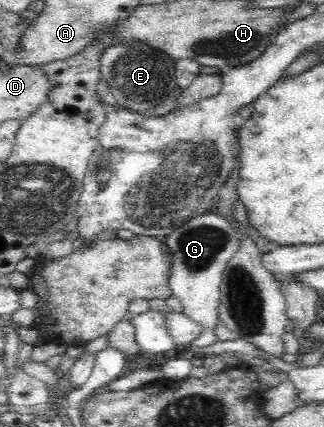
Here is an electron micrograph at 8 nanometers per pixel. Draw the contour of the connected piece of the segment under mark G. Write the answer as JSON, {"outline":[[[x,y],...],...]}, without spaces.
{"outline":[[[211,210],[189,219],[184,226],[161,239],[163,245],[167,246],[169,258],[172,258],[167,288],[183,304],[182,314],[199,326],[199,333],[189,346],[209,346],[218,341],[215,326],[220,318],[222,275],[238,250],[238,233],[227,226],[227,221],[221,219],[219,213]]]}

